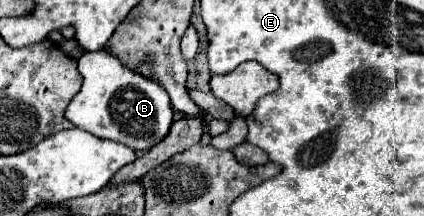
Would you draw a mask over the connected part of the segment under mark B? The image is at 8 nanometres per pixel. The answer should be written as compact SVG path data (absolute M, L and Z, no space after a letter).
M104 50L82 54L78 72L84 78L82 90L72 98L64 112L66 120L70 120L76 128L98 138L120 142L136 152L150 150L158 144L158 140L162 140L162 136L166 136L172 124L172 104L158 82L124 68L118 58Z

